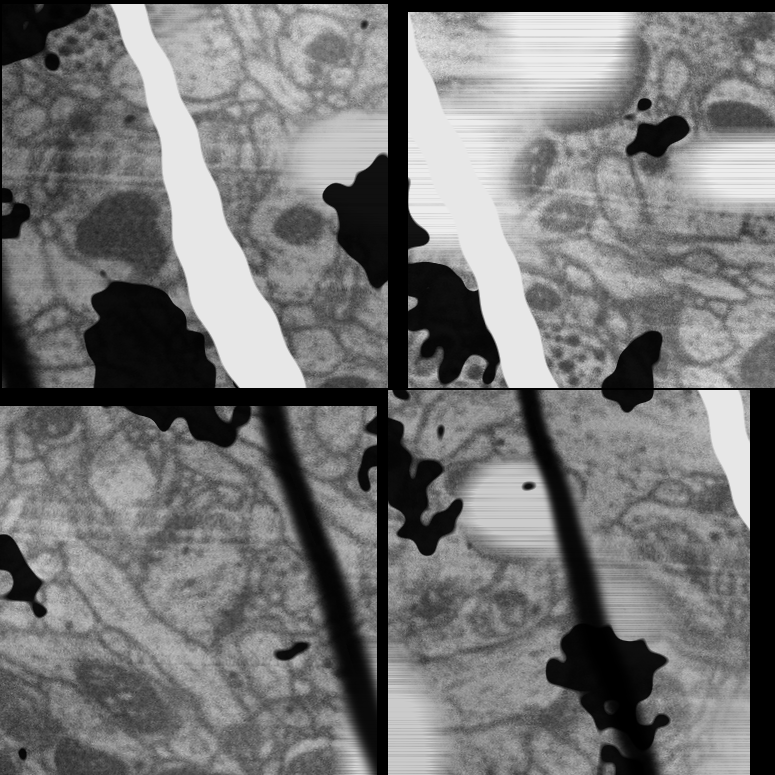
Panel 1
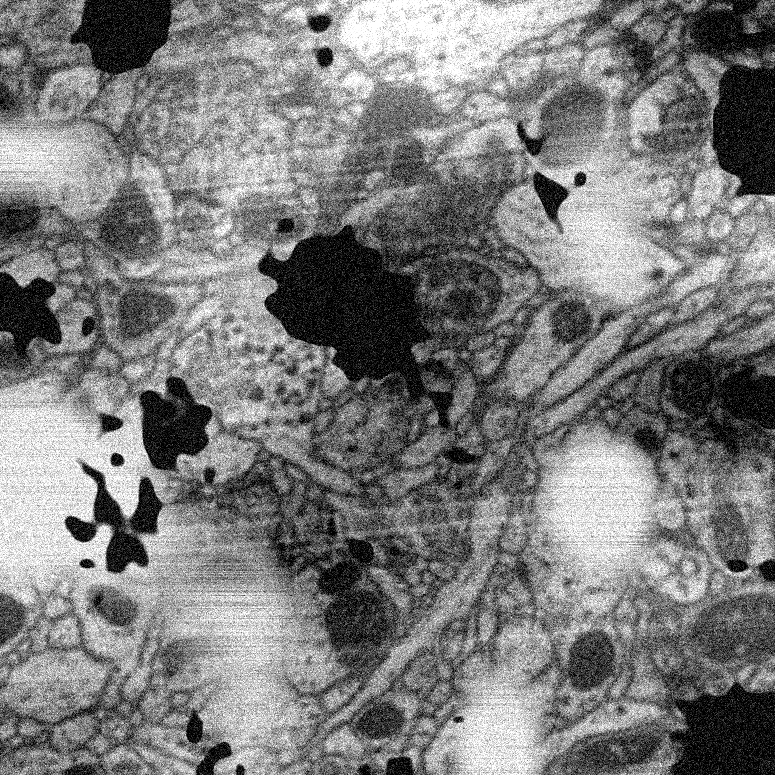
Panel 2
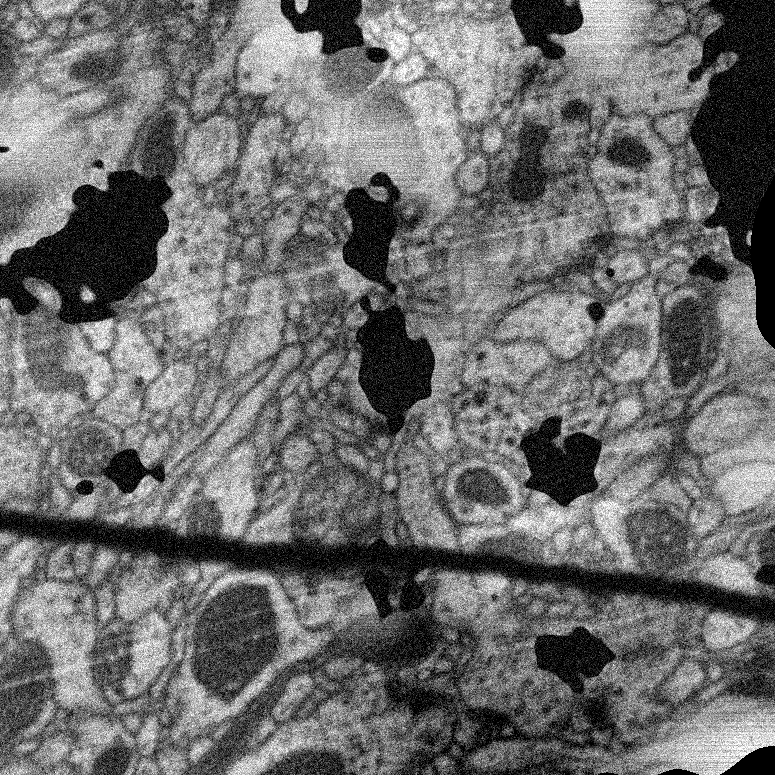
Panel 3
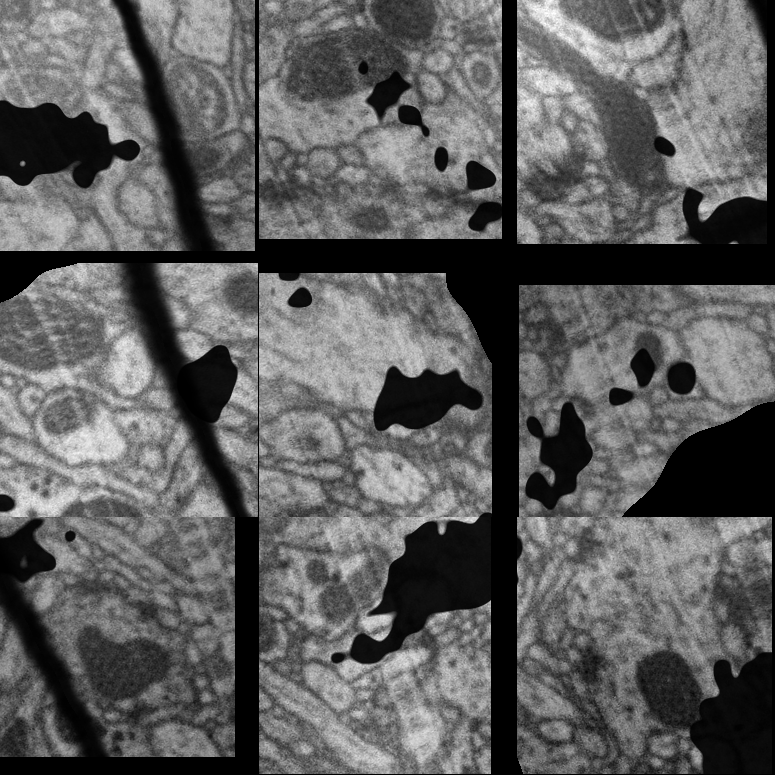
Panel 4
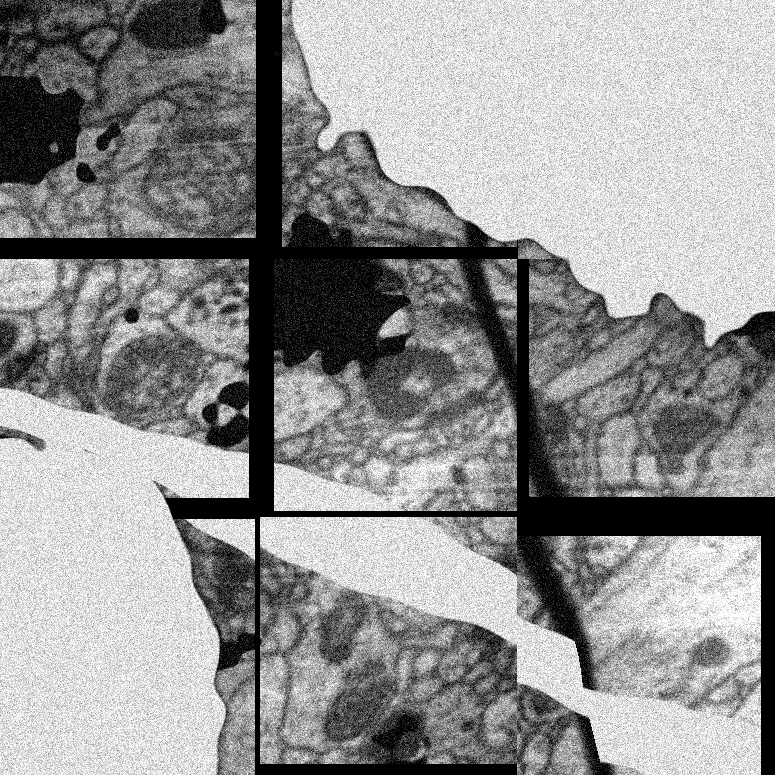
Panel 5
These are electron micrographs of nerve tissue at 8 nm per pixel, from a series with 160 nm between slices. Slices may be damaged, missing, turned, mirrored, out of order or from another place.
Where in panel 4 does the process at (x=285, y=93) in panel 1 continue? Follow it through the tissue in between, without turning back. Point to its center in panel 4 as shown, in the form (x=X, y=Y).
(x=189, y=100)

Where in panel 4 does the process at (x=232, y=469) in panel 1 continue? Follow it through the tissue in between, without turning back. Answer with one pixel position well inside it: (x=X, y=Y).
(x=322, y=679)

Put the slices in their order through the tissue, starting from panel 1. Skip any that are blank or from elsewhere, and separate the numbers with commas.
1, 2, 3, 4, 5

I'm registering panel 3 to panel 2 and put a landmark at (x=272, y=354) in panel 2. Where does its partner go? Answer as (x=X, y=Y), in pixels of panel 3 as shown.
(x=504, y=425)

